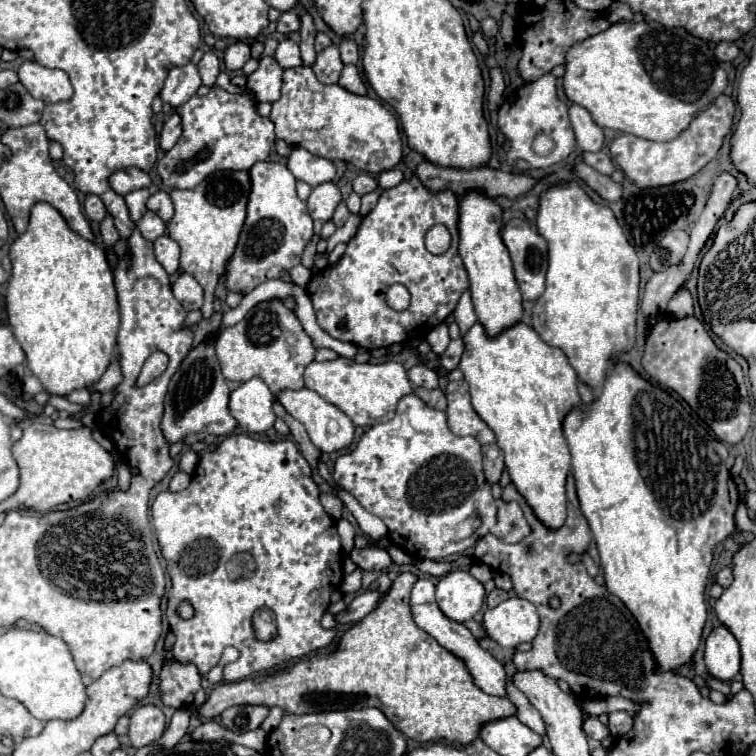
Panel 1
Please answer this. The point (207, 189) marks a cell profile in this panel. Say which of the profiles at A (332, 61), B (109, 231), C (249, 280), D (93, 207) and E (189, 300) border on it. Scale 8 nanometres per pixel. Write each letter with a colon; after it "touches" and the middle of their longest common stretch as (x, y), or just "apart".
A: apart
B: apart
C: touches (242, 224)
D: apart
E: touches (198, 283)

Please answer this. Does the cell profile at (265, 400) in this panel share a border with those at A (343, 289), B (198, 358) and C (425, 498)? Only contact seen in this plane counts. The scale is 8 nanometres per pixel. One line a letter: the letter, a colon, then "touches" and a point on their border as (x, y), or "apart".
A: apart
B: touches (230, 411)
C: apart

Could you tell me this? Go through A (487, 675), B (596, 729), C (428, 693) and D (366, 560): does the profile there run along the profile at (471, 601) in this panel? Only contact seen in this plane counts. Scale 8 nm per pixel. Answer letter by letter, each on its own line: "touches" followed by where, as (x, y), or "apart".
A: touches (442, 611)
B: apart
C: apart
D: apart

